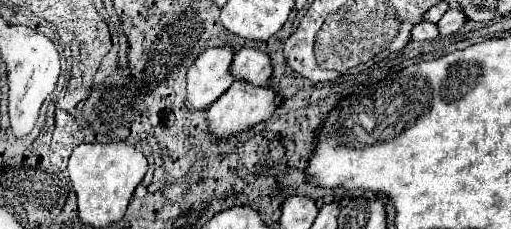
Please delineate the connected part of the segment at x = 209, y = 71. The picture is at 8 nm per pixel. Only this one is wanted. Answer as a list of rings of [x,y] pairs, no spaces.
[[[212,47],[194,61],[188,69],[188,109],[206,109],[232,85],[232,57],[234,49]]]

